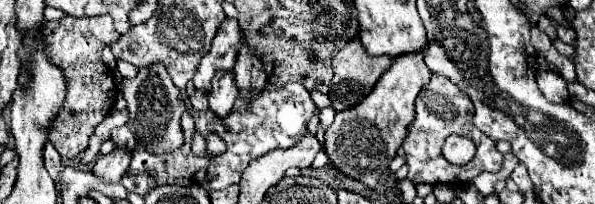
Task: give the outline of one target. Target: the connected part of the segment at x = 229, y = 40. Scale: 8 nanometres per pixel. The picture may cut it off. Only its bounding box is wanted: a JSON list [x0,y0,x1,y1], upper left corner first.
[193,18,241,92]

